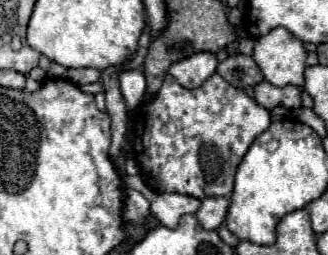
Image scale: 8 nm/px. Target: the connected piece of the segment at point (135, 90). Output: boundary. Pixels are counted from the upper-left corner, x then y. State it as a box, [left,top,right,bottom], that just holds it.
[121,69,147,109]

